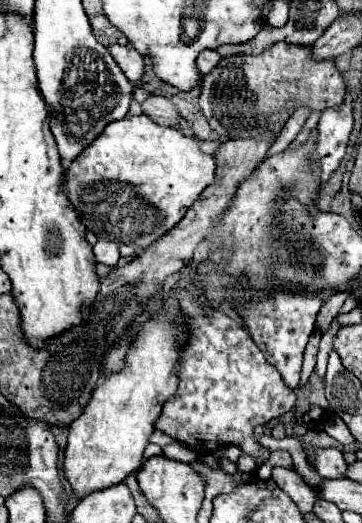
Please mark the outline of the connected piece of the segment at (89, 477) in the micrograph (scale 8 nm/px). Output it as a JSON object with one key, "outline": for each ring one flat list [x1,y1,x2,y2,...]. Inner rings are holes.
{"outline":[[172,297,166,301,164,311,154,315,136,335,126,357,126,367,120,373,102,377,84,413,72,421,64,451,64,475,78,499,122,483,140,467,162,403,178,387,178,353,186,339,180,321,178,299]]}

